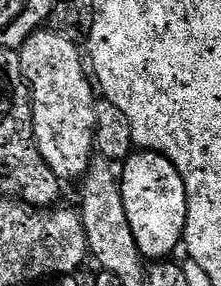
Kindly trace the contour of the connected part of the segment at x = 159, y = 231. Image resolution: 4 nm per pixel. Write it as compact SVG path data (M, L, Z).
M137 149L124 162L124 170L119 171L120 191L122 192L122 204L126 204L126 220L130 220L130 232L134 232L136 247L141 255L148 260L168 260L177 249L181 249L184 240L184 229L188 219L188 197L186 196L186 184L178 172L176 165L166 156L155 154L153 150Z

